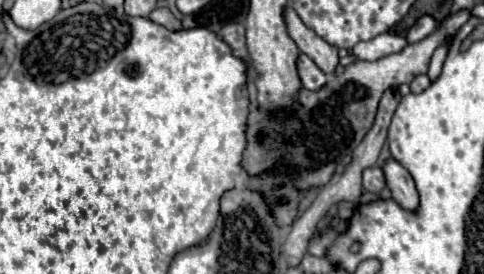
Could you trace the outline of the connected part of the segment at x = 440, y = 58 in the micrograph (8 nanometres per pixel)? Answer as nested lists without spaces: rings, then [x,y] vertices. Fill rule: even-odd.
[[[438,46],[438,48],[434,50],[434,56],[432,56],[432,60],[430,60],[430,70],[428,70],[428,78],[430,78],[430,80],[436,80],[436,78],[438,78],[440,70],[442,70],[442,64],[444,64],[444,60],[446,60],[446,54],[448,54],[448,46]]]

